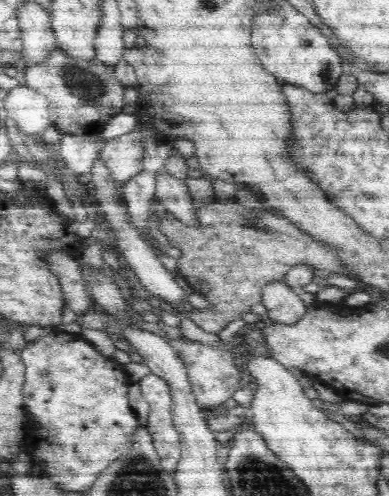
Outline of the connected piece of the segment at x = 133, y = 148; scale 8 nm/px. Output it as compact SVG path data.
M141 128L102 143L100 157L110 169L111 177L115 182L126 182L128 179L135 177L138 173L141 173L145 144L143 144L143 136L140 136L143 135L143 132L139 133L139 131L141 131Z

